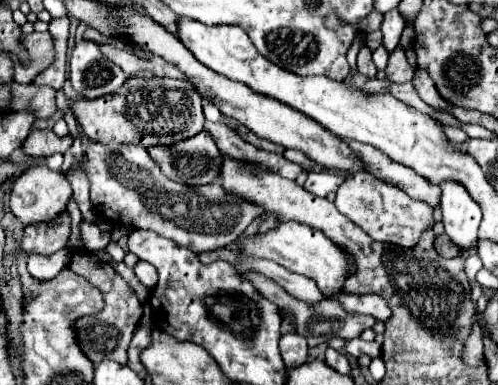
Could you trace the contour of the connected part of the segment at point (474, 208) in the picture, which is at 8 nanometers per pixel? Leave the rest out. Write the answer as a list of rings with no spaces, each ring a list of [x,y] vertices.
[[[441,181],[439,187],[441,187],[441,211],[445,233],[465,251],[467,247],[471,247],[473,241],[477,241],[481,217],[479,205],[457,181]]]

